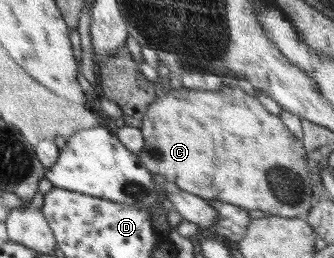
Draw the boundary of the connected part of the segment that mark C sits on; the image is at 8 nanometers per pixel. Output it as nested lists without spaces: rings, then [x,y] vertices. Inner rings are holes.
[[[222,85],[216,91],[184,87],[170,90],[149,105],[139,130],[144,139],[138,154],[142,165],[188,193],[282,217],[304,219],[312,207],[305,146],[290,135],[280,116],[270,115],[238,85]],[[228,107],[236,107],[236,113],[248,115],[246,123],[232,117],[236,127],[260,127],[260,131],[254,135],[226,131],[220,117],[226,115],[224,109]]]

